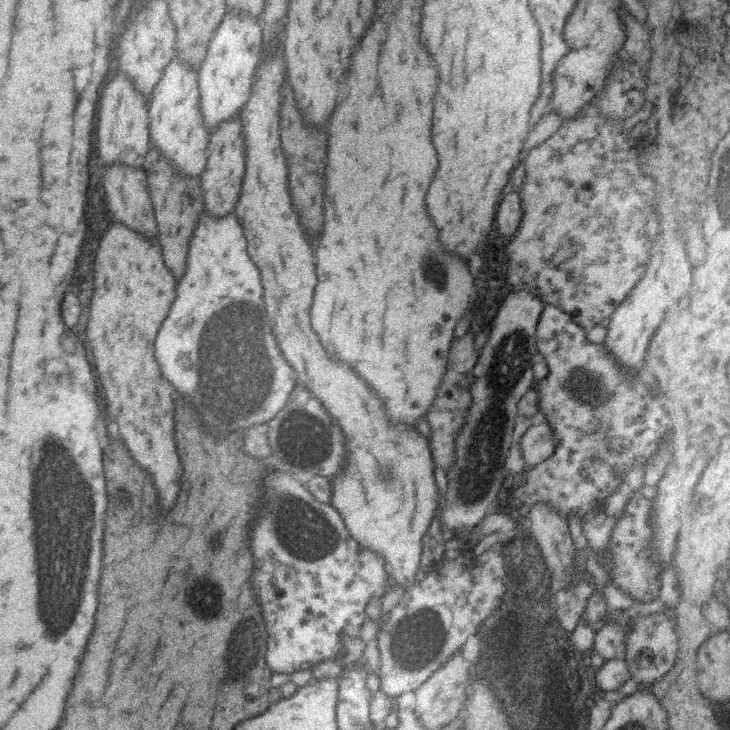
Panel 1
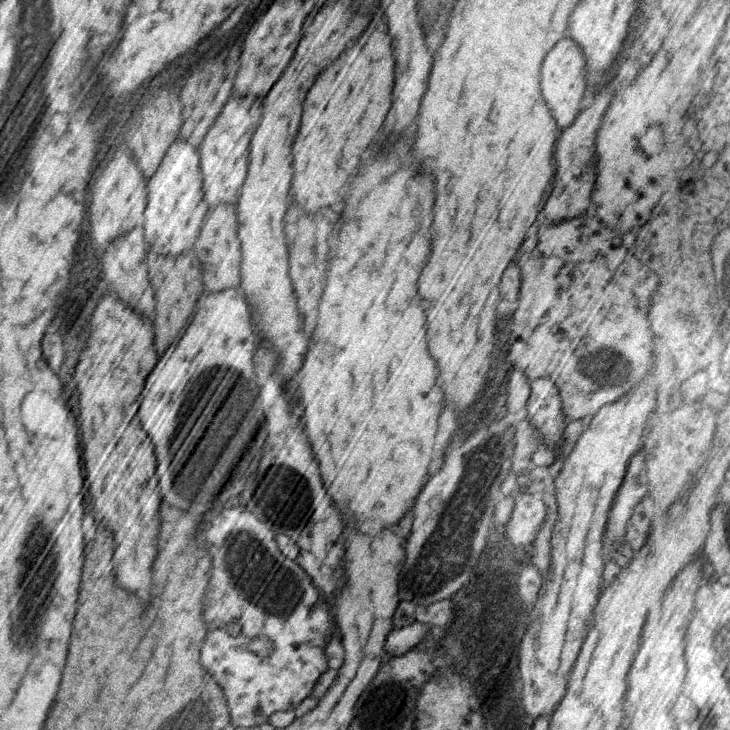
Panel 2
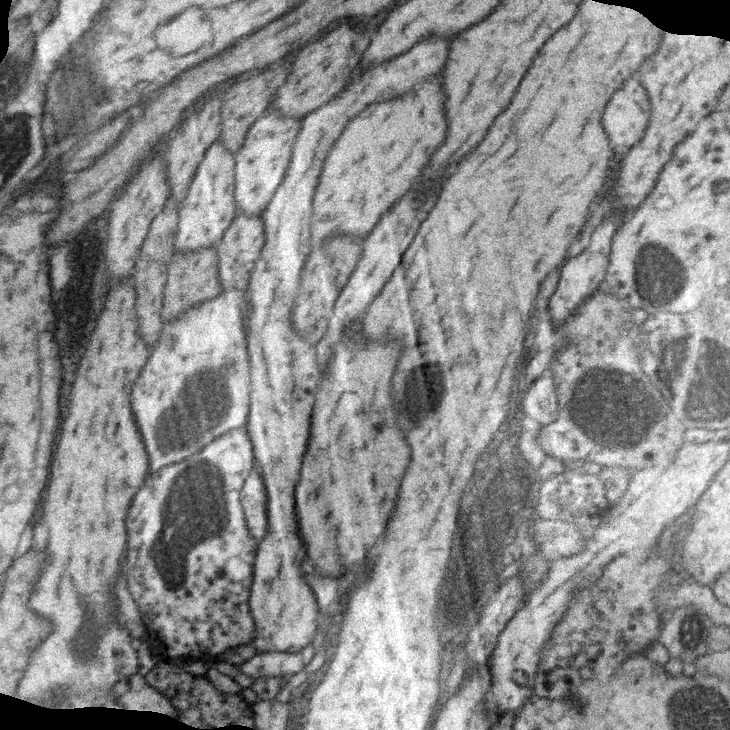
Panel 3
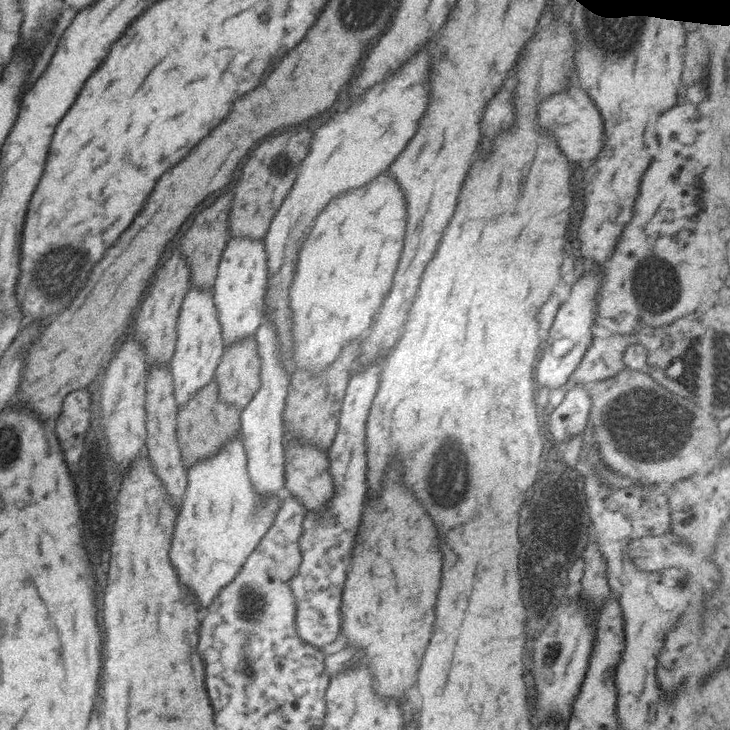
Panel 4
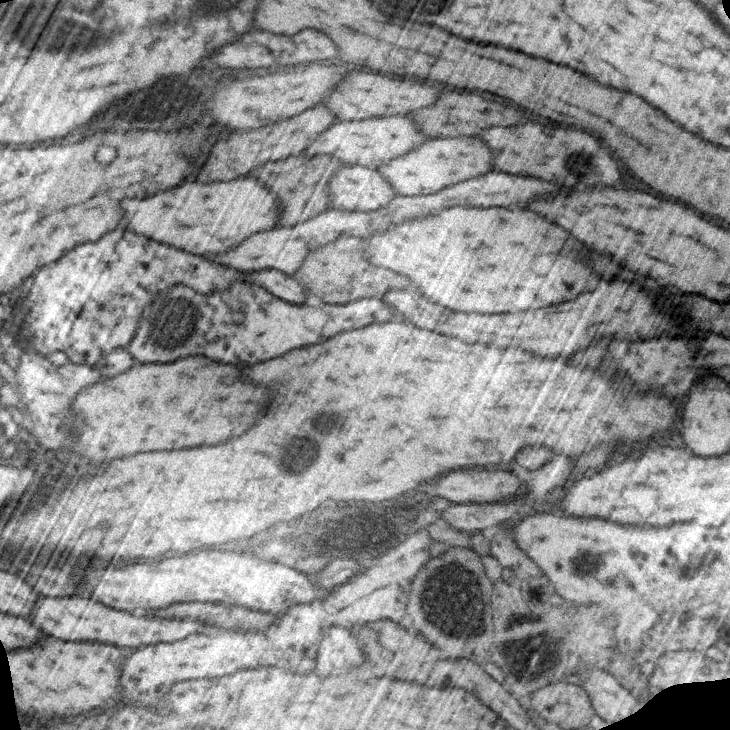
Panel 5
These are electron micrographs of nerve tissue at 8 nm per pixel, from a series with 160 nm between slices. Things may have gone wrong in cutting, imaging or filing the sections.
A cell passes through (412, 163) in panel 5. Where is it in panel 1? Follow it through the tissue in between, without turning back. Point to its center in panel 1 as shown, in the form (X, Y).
(224, 78)

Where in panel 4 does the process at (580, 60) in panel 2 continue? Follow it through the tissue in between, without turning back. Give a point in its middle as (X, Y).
(569, 116)

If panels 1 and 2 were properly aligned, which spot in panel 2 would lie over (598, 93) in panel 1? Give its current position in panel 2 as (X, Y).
(608, 180)

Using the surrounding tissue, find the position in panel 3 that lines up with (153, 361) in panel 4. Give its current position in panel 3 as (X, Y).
(152, 233)

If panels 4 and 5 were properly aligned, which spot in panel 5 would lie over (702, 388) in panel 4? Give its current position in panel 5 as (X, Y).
(504, 634)

